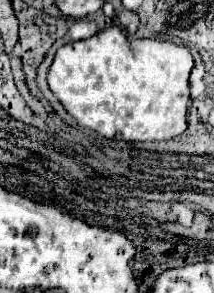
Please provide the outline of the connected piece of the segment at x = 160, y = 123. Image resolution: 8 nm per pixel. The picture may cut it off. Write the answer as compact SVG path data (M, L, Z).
M109 26L87 40L61 46L47 80L53 94L81 126L105 138L147 142L171 140L187 130L191 70L189 48L157 38L129 38L119 26Z

